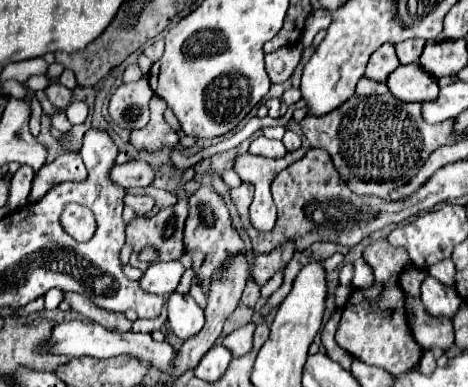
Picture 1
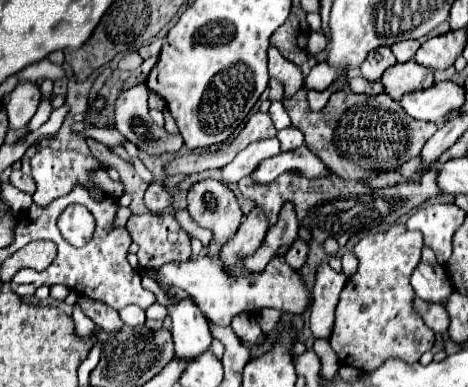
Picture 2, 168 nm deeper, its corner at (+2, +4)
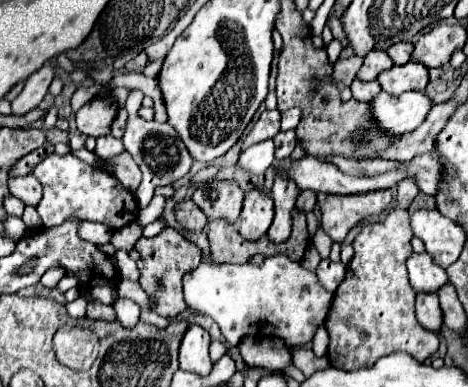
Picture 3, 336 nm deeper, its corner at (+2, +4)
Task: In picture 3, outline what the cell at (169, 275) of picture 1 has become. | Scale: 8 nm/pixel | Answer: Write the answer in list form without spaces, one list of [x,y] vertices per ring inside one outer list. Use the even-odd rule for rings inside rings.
[[[278,254],[266,258],[262,266],[228,264],[228,262],[218,264],[204,260],[196,270],[184,274],[184,300],[190,308],[208,314],[220,326],[222,334],[232,346],[236,346],[242,340],[242,334],[254,334],[254,336],[262,334],[262,336],[278,336],[292,348],[298,344],[308,344],[312,340],[318,324],[326,320],[332,294],[318,284],[314,272],[302,268],[298,262],[290,260],[288,256]]]

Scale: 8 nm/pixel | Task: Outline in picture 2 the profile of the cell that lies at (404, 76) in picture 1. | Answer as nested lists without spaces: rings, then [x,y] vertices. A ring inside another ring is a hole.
[[[416,60],[394,64],[382,74],[382,84],[392,100],[400,100],[406,92],[424,90],[434,84],[434,70],[420,66]]]

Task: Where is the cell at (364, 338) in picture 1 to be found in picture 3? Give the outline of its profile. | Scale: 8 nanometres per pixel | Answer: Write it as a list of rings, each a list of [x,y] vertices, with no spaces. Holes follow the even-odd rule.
[[[414,176],[400,180],[396,188],[396,206],[382,222],[368,224],[352,242],[354,258],[348,264],[346,278],[334,292],[332,308],[326,318],[330,334],[328,358],[330,364],[344,370],[370,368],[374,360],[392,352],[408,352],[424,362],[438,350],[438,334],[422,328],[414,314],[414,296],[406,280],[406,260],[412,250],[412,228],[406,208],[418,194]]]

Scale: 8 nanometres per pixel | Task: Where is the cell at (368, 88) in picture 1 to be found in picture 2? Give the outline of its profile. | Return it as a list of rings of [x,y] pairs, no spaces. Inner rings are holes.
[[[356,76],[350,80],[350,90],[354,94],[380,94],[384,88],[380,82],[368,82],[362,76]]]

